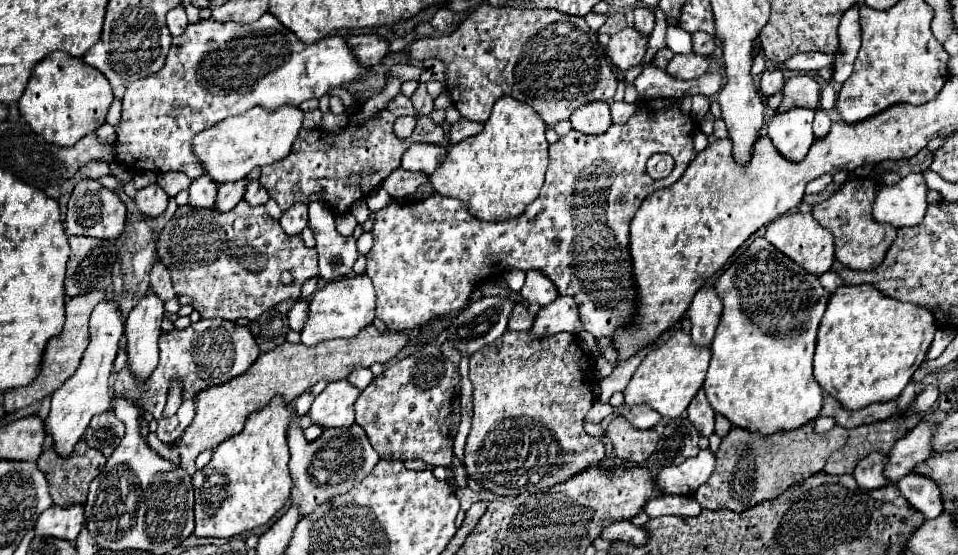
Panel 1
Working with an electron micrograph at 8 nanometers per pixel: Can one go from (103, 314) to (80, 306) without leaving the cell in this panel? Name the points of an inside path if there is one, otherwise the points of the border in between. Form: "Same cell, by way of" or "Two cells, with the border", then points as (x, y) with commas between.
Two cells, with the border (63, 385), (76, 373), (76, 369), (80, 366), (82, 357), (88, 348), (90, 342), (89, 320), (92, 311), (98, 303), (109, 300), (110, 296)

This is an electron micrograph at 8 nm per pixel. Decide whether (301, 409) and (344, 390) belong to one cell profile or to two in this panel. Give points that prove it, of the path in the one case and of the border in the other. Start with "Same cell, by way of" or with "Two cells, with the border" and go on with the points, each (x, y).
Two cells, with the border (308, 414), (310, 412), (314, 399), (316, 399), (316, 397), (328, 386), (328, 382)

